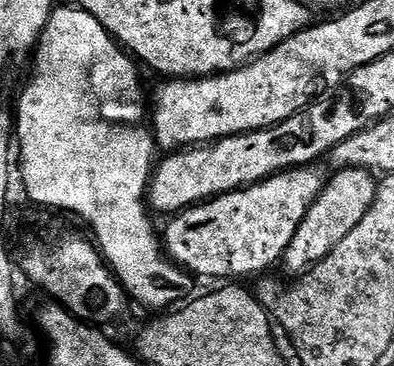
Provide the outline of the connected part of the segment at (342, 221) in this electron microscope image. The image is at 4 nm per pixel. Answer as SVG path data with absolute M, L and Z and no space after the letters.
M345 167L336 170L334 174L335 176L332 179L330 176L324 182L323 192L315 198L315 203L309 209L309 213L305 213L305 221L301 221L297 233L293 235L293 241L290 242L289 248L286 249L286 253L281 260L283 266L285 265L286 269L293 275L303 274L323 260L329 252L332 252L341 243L346 234L351 233L353 229L357 229L361 217L365 217L365 213L369 213L369 205L373 205L377 190L377 179L372 172L362 167Z

